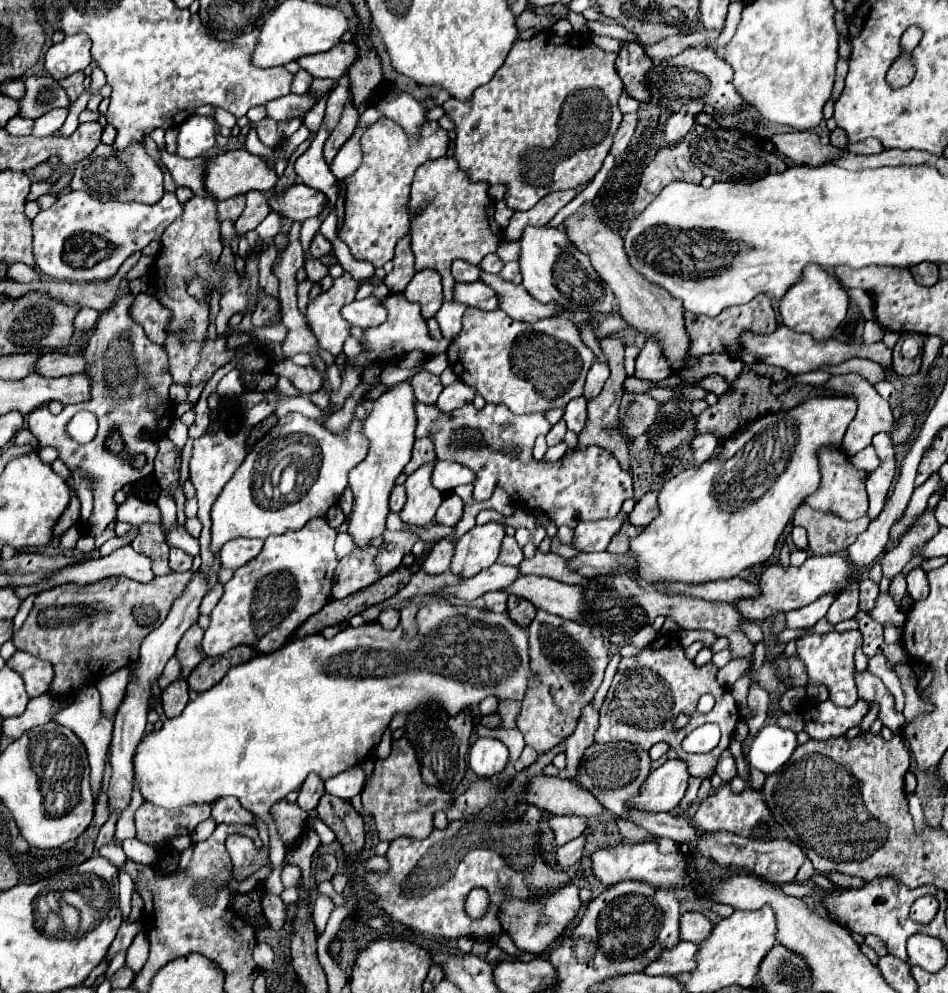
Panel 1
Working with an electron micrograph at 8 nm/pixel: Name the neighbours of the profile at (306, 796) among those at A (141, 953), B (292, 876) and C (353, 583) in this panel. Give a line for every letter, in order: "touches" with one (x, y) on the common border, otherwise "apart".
A: apart
B: apart
C: apart

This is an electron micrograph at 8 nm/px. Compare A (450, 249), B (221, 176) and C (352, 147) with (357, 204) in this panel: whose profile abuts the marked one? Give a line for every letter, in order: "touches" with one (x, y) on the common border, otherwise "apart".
A: touches (410, 189)
B: apart
C: touches (360, 158)

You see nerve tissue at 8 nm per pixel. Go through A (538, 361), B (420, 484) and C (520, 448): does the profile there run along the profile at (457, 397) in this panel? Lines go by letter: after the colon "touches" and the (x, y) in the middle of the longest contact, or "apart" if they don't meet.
A: touches (468, 384)
B: apart
C: touches (452, 409)

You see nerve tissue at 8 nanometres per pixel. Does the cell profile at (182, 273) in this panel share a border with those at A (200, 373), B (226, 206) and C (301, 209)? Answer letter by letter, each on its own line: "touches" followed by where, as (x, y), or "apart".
A: touches (191, 374)
B: touches (216, 212)
C: apart

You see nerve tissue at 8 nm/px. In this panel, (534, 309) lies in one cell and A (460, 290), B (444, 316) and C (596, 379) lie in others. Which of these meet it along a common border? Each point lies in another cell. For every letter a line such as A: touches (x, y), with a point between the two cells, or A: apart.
A: touches (492, 290)
B: apart
C: apart

